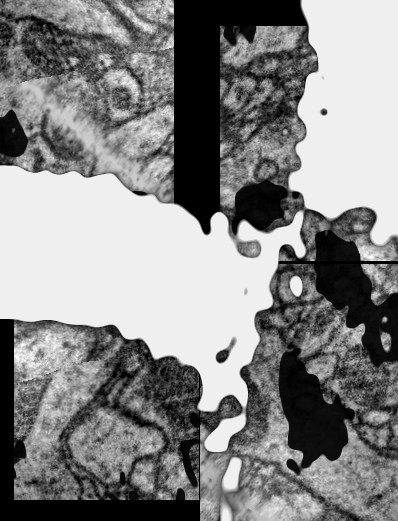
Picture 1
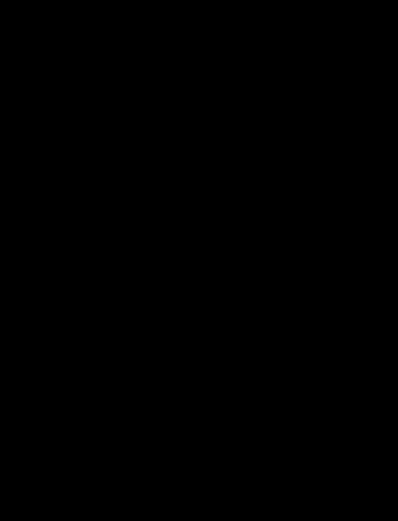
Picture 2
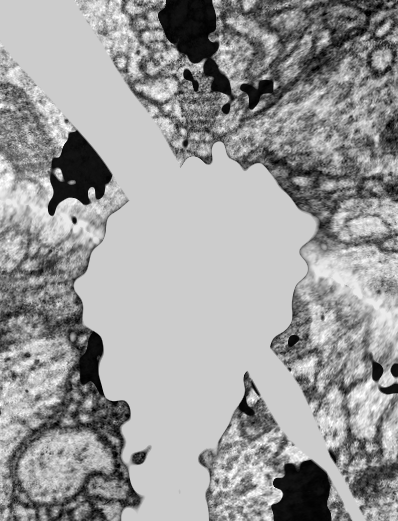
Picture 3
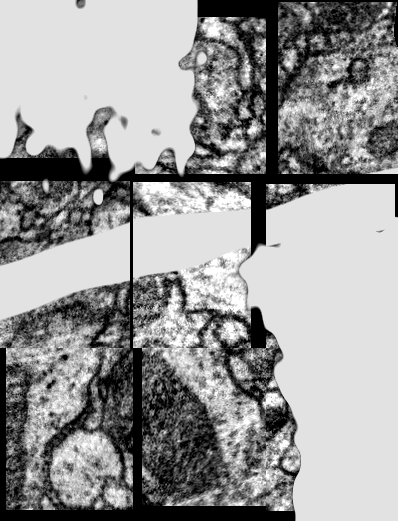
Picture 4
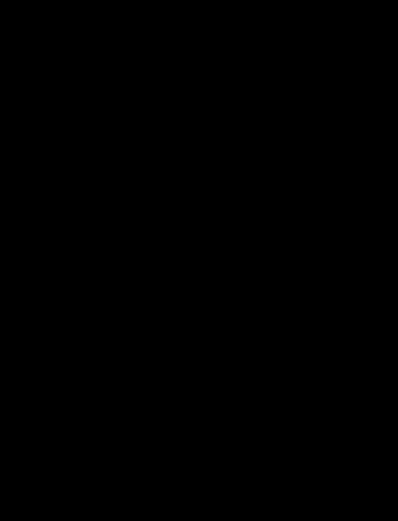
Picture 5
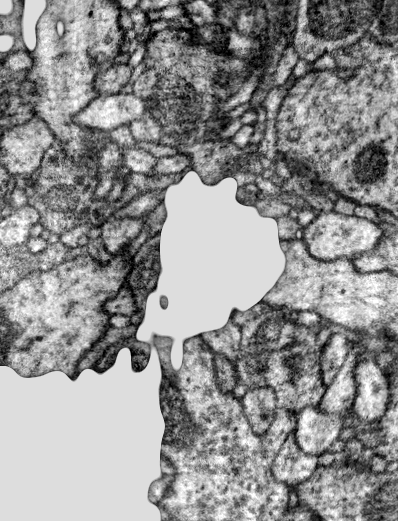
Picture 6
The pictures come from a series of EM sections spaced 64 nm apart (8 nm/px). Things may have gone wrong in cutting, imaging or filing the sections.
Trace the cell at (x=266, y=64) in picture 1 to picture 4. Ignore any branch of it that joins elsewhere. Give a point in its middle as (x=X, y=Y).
(x=252, y=26)

